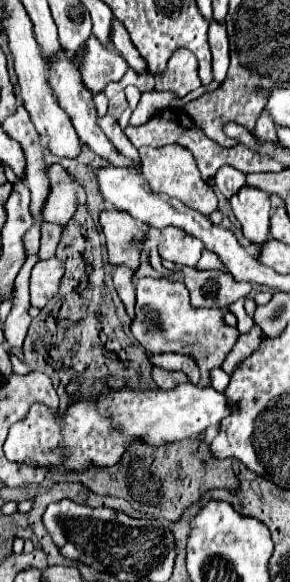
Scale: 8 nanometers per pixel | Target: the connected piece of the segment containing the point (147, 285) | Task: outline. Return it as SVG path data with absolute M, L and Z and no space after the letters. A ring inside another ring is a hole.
M144 277L136 283L136 317L132 319L132 337L154 355L180 353L188 355L200 367L202 387L210 385L210 369L220 367L226 355L232 351L240 337L236 327L230 327L222 319L222 309L192 309L188 289L182 281L168 281L156 277Z

